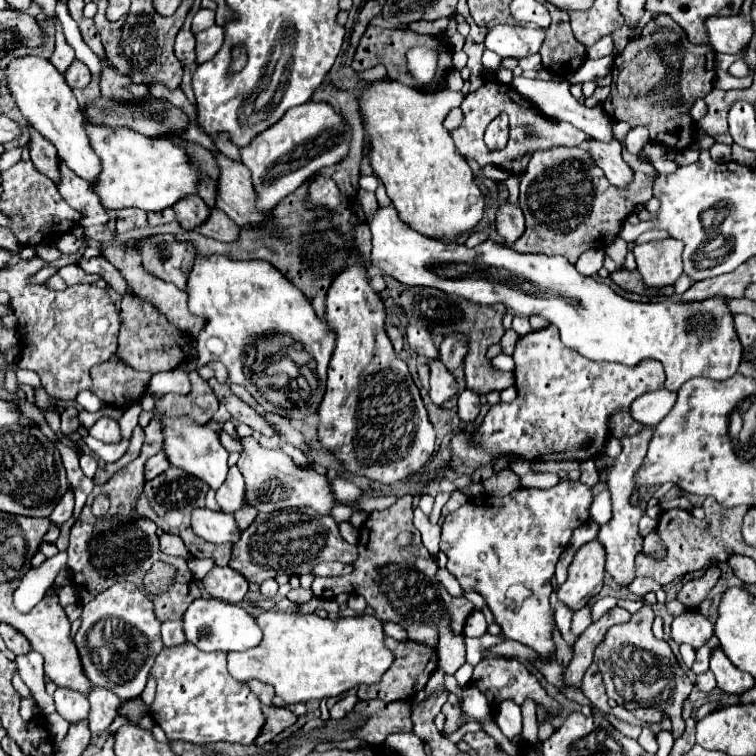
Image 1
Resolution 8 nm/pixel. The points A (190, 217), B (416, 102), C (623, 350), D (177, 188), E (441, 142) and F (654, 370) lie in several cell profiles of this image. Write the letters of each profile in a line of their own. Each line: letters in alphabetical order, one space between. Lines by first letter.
A
B E
C
D
F

